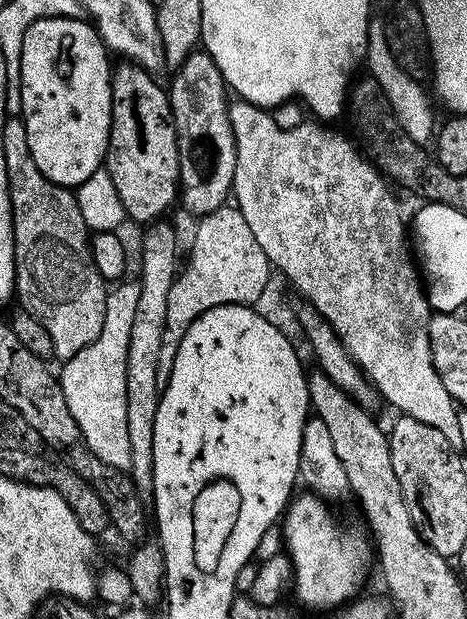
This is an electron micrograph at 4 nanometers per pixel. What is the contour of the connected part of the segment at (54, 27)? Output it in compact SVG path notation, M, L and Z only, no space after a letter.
M41 18L25 30L25 42L21 42L21 119L25 134L29 134L29 154L33 154L37 170L62 188L78 189L104 163L111 133L112 71L112 57L94 23L86 19Z

